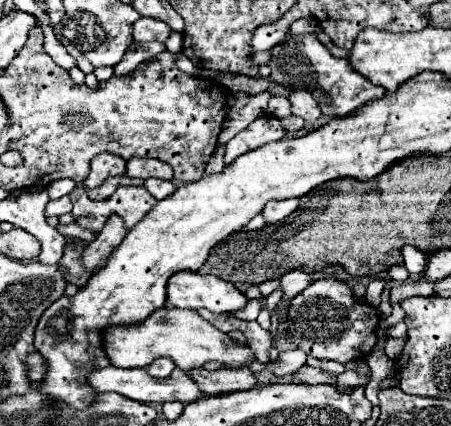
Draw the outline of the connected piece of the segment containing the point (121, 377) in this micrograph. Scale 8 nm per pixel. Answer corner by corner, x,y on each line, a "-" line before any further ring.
107,366
103,370
97,370
95,374
89,376
89,384
97,390
97,392
117,392
121,396
127,396
127,398
133,398
137,402
145,402
145,404
163,404
163,402
169,402
169,400
179,400
181,404
189,404
189,402
195,402
199,398
203,398
205,394
201,390
197,390
197,384
183,372
183,370
173,370
173,374
169,378
163,378
163,380
157,380
157,378
151,378
143,368
115,368
115,366

